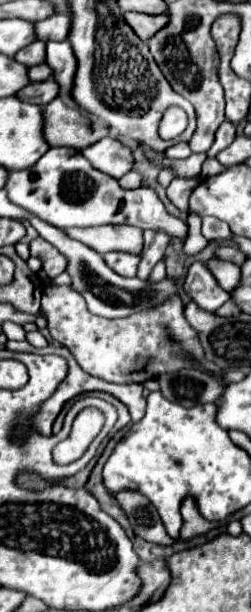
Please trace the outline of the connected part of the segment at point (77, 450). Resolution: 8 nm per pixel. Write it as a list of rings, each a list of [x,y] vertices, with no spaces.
[[[83,409],[73,423],[71,435],[53,449],[53,461],[59,465],[65,465],[79,459],[87,451],[89,443],[101,431],[103,421],[105,417],[99,409]]]

